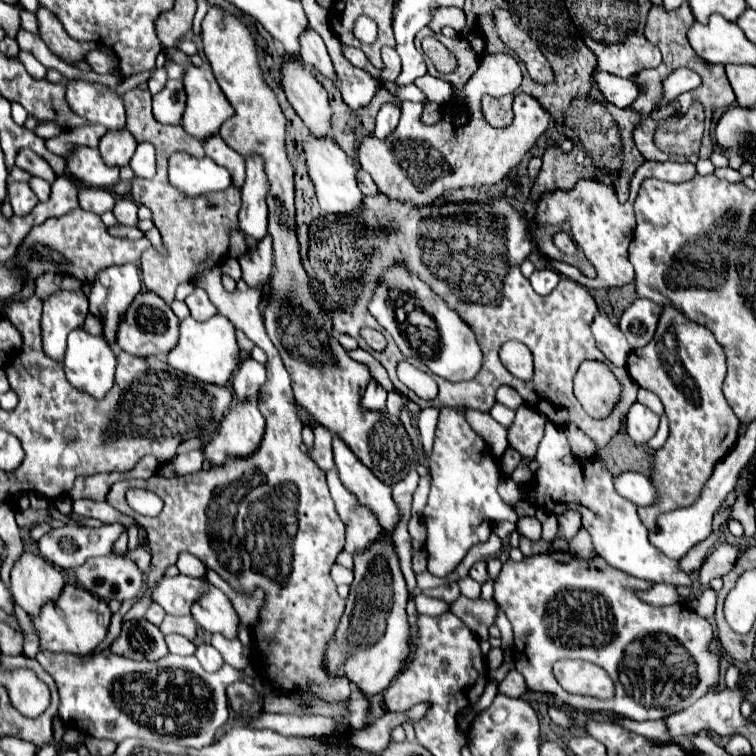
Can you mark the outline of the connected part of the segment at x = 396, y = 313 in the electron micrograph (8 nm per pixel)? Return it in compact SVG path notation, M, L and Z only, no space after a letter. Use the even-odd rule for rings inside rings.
M404 264L388 266L380 276L376 292L368 302L368 312L372 312L378 324L394 338L403 354L411 354L414 348L432 374L448 382L462 382L472 380L480 372L484 356L472 328Z

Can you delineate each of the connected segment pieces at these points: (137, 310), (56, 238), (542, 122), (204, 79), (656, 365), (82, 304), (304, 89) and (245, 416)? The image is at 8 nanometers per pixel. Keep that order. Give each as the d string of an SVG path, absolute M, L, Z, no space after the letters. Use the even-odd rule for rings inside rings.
M146 288L140 290L140 296L132 300L128 312L124 314L124 324L116 332L116 346L128 354L146 358L146 356L166 356L178 342L178 318L172 308L154 292Z
M72 210L64 216L58 218L48 218L40 226L32 226L28 232L26 240L22 242L16 262L18 268L26 276L26 284L20 294L14 294L10 300L24 300L34 294L34 280L42 272L58 272L58 274L72 274L78 276L84 284L92 282L96 272L114 266L114 264L128 264L128 262L138 262L142 252L150 248L148 238L140 240L126 240L126 238L114 238L106 232L104 222L100 220L98 214L86 212L86 210Z
M498 52L484 56L478 72L462 90L468 98L464 110L444 112L438 124L426 126L420 122L424 104L404 101L400 124L390 138L380 142L370 134L360 144L358 160L362 170L372 176L372 180L386 196L400 202L412 202L416 206L434 204L456 188L502 182L534 146L538 136L548 128L550 116L535 98L515 96L512 126L492 128L482 118L480 98L486 92L497 92L501 96L510 94L520 84L522 68L512 54Z
M190 66L186 76L184 76L184 88L186 88L186 94L188 94L188 104L186 104L186 110L184 110L184 116L182 116L182 126L190 136L196 136L196 140L204 142L208 136L218 134L220 126L230 116L234 116L234 108L230 106L228 98L220 90L220 86L218 86L210 68Z
M672 306L662 308L652 344L638 348L636 352L630 354L628 372L632 372L632 378L638 384L642 384L642 388L660 396L660 400L664 404L664 412L670 420L670 436L668 436L666 444L654 456L652 482L658 488L658 502L648 508L638 508L642 522L646 524L646 528L652 530L658 514L676 510L682 506L690 506L700 496L700 490L704 488L706 480L712 476L714 466L736 444L740 420L736 420L736 414L732 412L732 408L728 406L728 402L724 400L724 394L722 394L722 382L726 376L726 358L724 358L722 346L716 342L714 334L706 326L700 326L700 324L688 320L684 314L680 314Z
M84 290L54 292L44 302L44 314L42 314L44 352L54 360L64 360L66 338L70 330L84 324L86 314L88 314L88 296Z
M284 56L282 88L306 128L316 138L328 138L332 128L332 108L328 104L326 90L320 86L314 74L306 70L304 64Z
M236 400L230 412L220 422L218 436L204 446L206 458L212 466L224 464L228 456L248 456L252 454L264 434L264 416L258 410L256 400Z

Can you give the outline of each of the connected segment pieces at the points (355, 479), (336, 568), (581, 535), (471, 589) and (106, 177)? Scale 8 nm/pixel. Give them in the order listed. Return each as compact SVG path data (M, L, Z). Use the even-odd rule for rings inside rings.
M336 434L332 436L332 450L334 450L334 462L340 472L342 484L352 494L356 494L356 498L364 506L368 506L370 510L376 512L382 528L388 528L392 532L398 522L398 508L392 500L392 488L386 486L384 482L380 482L370 472L370 468L366 468L354 456L354 452L342 440L338 440Z
M334 563L330 574L337 585L350 585L354 579L353 570L347 569L338 563Z
M580 528L578 534L570 540L570 552L576 554L578 558L592 558L592 556L596 556L594 548L592 548L592 540L590 540L590 536L588 536L588 532L584 528Z
M470 576L460 578L458 588L460 588L460 594L466 598L480 598L480 584L474 582Z
M78 148L70 158L66 160L68 172L82 184L90 188L110 188L118 182L120 168L112 168L110 164L104 164L98 150L92 148Z

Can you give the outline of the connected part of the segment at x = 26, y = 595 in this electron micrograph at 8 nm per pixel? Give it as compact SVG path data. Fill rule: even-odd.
M24 552L10 574L10 590L28 616L38 616L46 602L54 602L64 588L62 574L44 558Z

